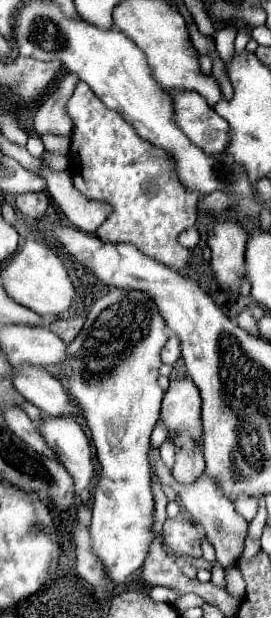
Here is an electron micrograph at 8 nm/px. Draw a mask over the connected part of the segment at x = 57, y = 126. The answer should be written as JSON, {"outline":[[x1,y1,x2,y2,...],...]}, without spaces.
{"outline":[[76,74,64,76,64,78,60,80,56,92,54,92,52,96,48,96,48,100,42,102,42,106,38,108,36,116,33,117,33,125,39,135,48,134,48,132,52,132,52,134,70,134,70,132,72,132,72,118,68,118,66,102,68,102,68,98,72,96,72,90,76,88,76,82,78,82]]}

